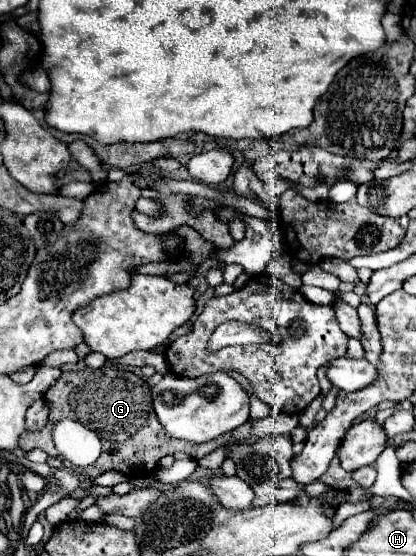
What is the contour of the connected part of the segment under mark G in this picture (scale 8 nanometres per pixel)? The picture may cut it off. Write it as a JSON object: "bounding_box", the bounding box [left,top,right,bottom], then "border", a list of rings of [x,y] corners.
{"bounding_box":[19,364,233,478],"border":[[[105,364],[97,370],[85,366],[83,370],[63,372],[61,378],[45,392],[45,404],[49,408],[49,424],[41,430],[23,432],[23,436],[19,438],[19,448],[23,448],[25,452],[39,448],[45,450],[49,456],[55,456],[53,451],[57,449],[49,436],[53,422],[57,418],[75,418],[83,426],[95,430],[103,442],[103,452],[99,460],[85,468],[85,474],[89,478],[95,478],[107,470],[117,470],[129,478],[137,478],[155,470],[163,456],[173,456],[177,452],[185,452],[191,458],[199,460],[229,442],[233,436],[233,432],[227,432],[227,436],[219,436],[219,440],[211,440],[207,444],[187,444],[185,440],[171,440],[163,432],[163,426],[153,412],[151,386],[141,376],[111,364]]]}

